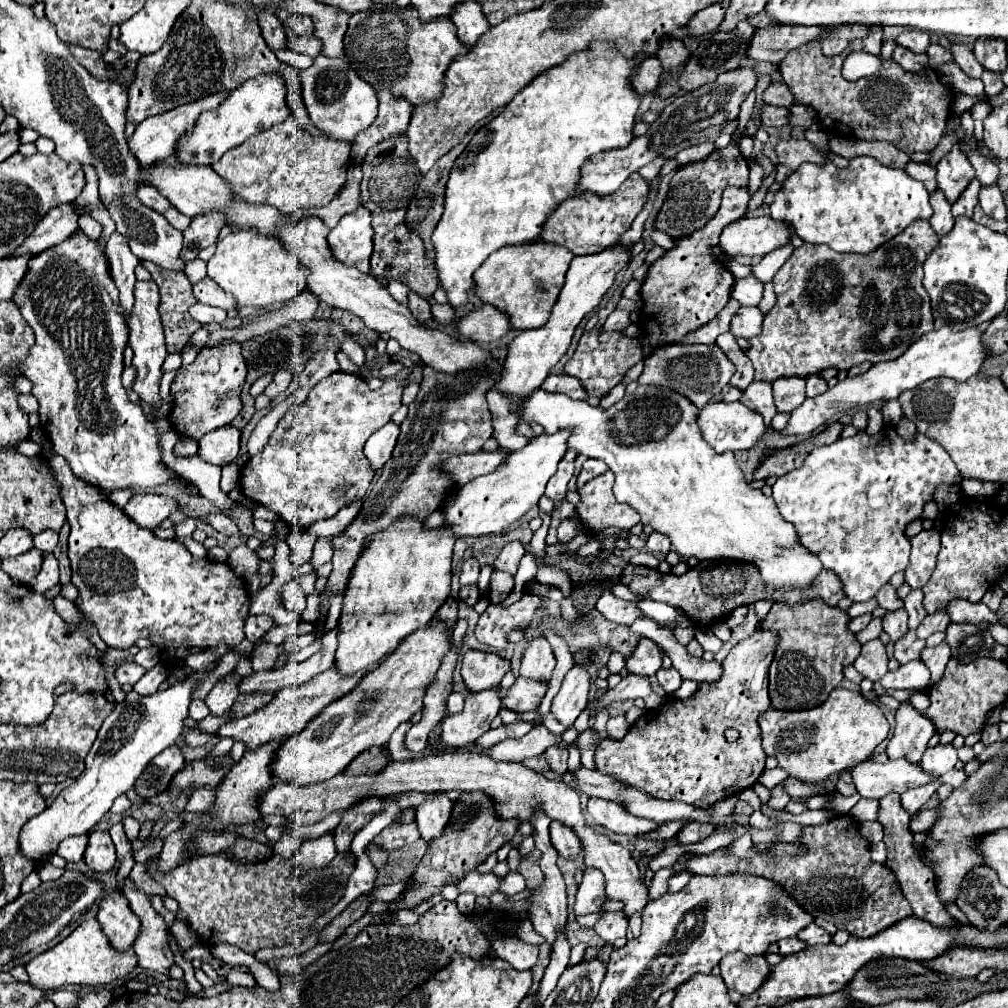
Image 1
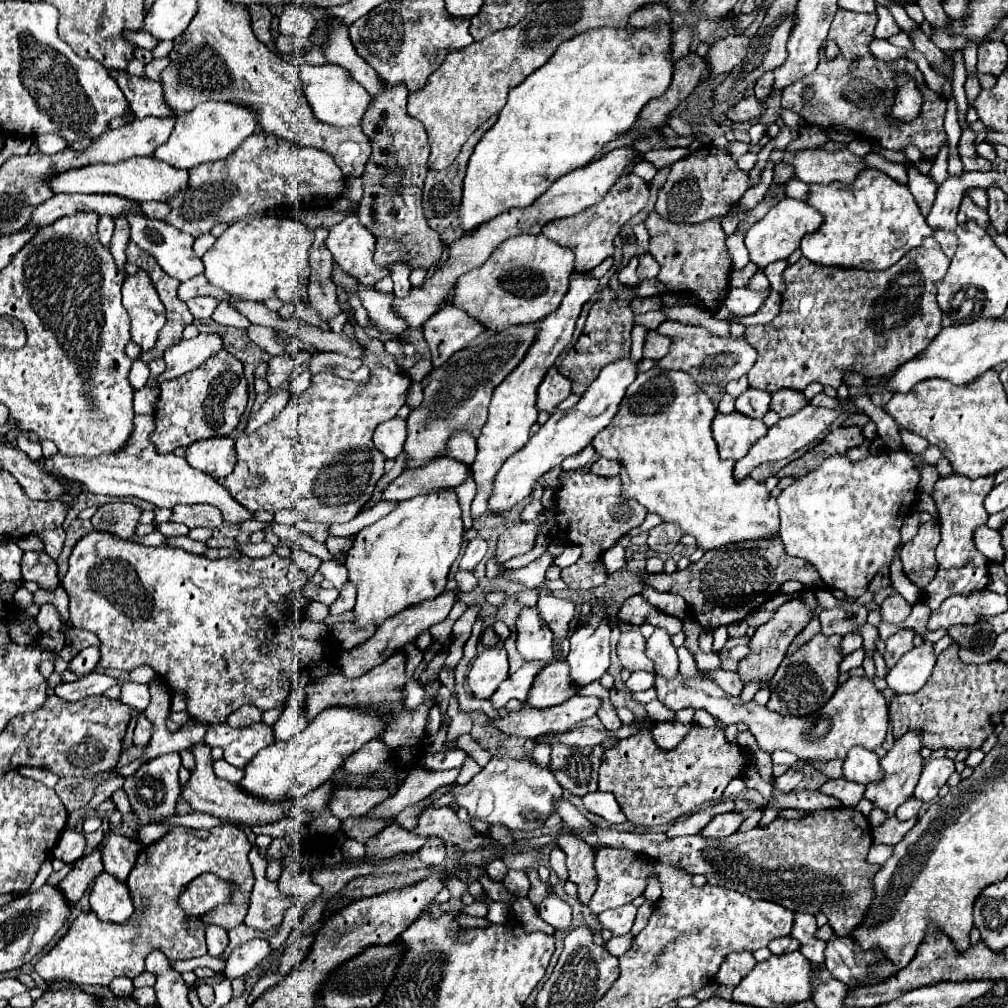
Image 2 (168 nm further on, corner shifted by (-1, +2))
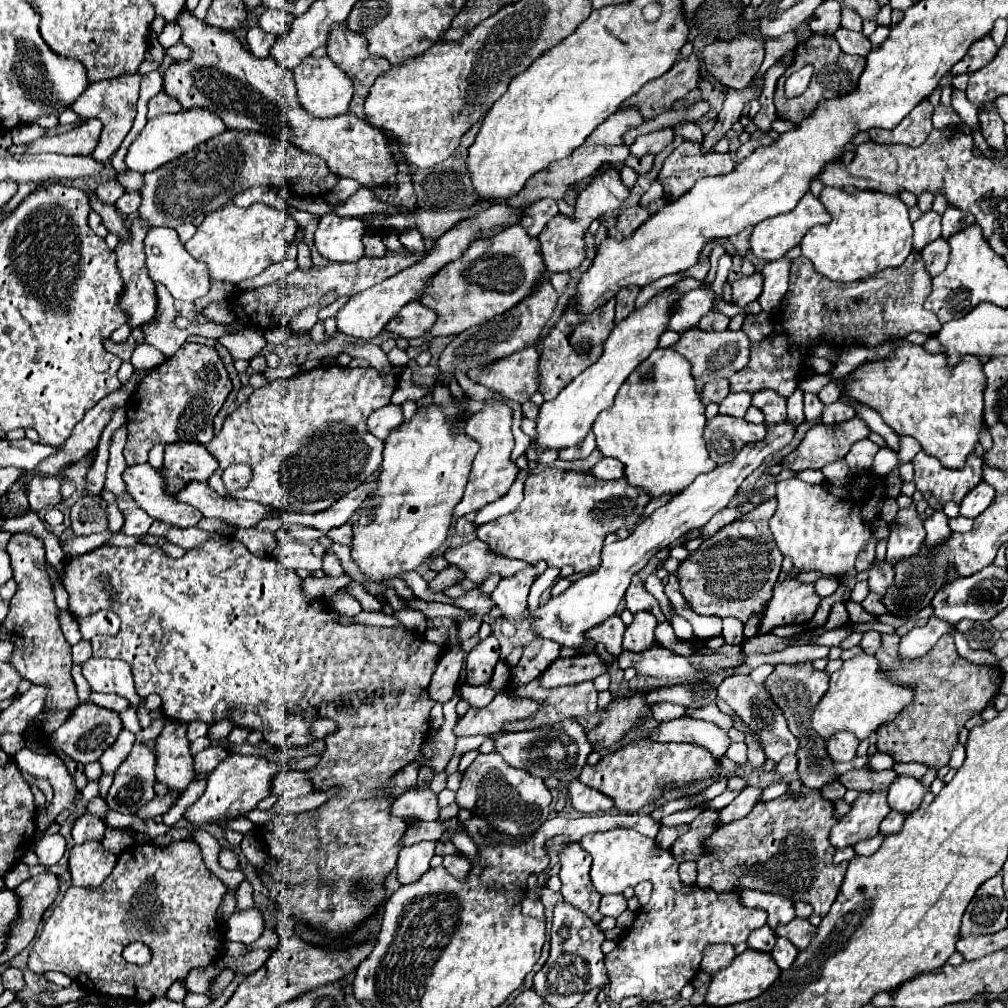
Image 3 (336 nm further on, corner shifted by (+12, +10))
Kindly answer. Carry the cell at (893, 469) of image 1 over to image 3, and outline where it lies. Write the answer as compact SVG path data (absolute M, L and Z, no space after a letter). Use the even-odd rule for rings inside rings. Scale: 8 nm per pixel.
M860 476L850 486L806 484L802 480L780 480L776 484L778 510L770 520L776 546L784 556L794 560L804 572L818 570L826 576L842 576L854 568L860 548L868 542L872 530L862 518L866 492L878 482L878 476ZM848 502L852 504L848 508Z

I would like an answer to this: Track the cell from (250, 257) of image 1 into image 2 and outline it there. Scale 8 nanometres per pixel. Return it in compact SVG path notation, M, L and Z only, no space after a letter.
M259 216L251 222L239 220L231 224L203 256L207 280L243 300L263 302L273 296L283 302L293 302L293 292L299 286L301 276L309 268L309 246L313 232L295 218Z

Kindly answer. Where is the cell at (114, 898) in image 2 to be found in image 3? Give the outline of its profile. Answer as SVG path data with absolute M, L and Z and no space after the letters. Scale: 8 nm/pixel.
M84 842L70 850L68 868L74 886L96 888L108 878L114 866L116 866L116 856L112 852L102 850L100 842Z

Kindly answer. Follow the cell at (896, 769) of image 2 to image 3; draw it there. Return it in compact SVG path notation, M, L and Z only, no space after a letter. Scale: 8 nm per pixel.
M862 792L850 812L830 830L830 844L834 844L834 848L848 848L876 836L878 826L888 812L886 792Z

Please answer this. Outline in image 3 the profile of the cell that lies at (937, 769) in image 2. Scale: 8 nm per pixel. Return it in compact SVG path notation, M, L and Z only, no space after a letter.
M898 776L888 788L888 806L890 810L902 812L904 816L912 814L926 794L926 786L910 776Z

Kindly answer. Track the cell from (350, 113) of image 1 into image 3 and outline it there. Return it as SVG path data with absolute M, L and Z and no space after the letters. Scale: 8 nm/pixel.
M308 56L294 70L294 78L296 78L296 88L298 88L300 104L312 116L332 118L332 116L340 116L340 114L348 112L348 106L350 106L350 100L352 100L352 82L344 74L344 70L338 64L334 64L328 56L324 56L324 58Z

